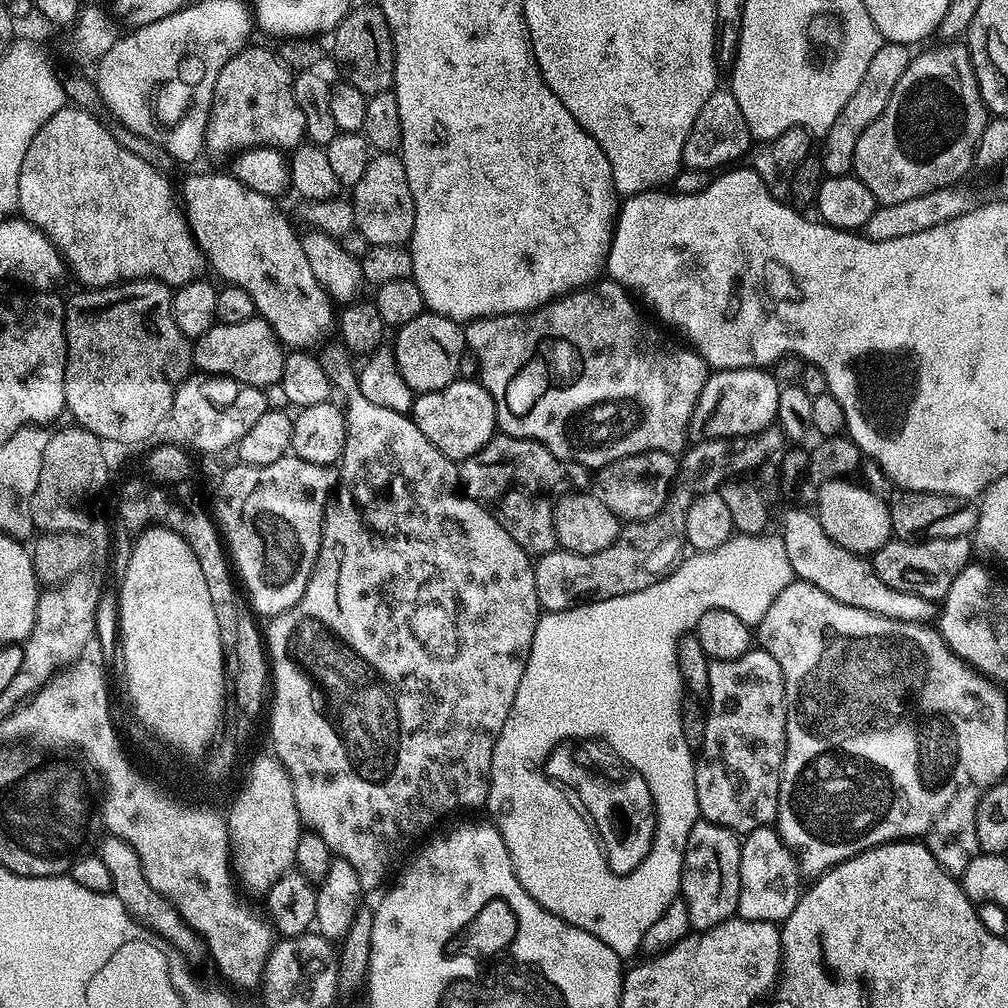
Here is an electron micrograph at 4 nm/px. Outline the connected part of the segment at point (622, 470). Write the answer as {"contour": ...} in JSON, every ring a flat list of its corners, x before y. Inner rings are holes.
{"contour":[[671,452,630,454,626,458,618,458,606,466,595,469,590,488,600,499,602,506,609,508,621,521,645,520,658,514,658,510,662,510,668,493,672,491,672,485,677,479,676,468,678,472,677,457]]}

